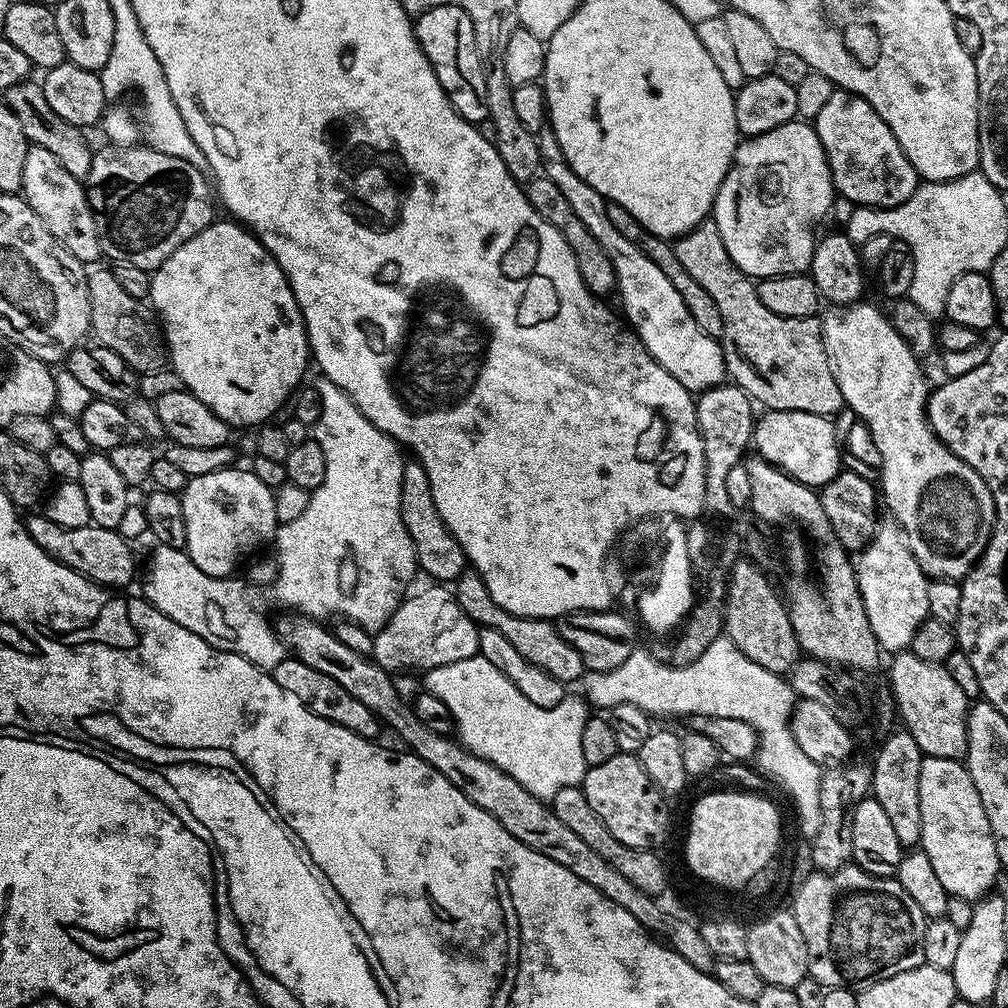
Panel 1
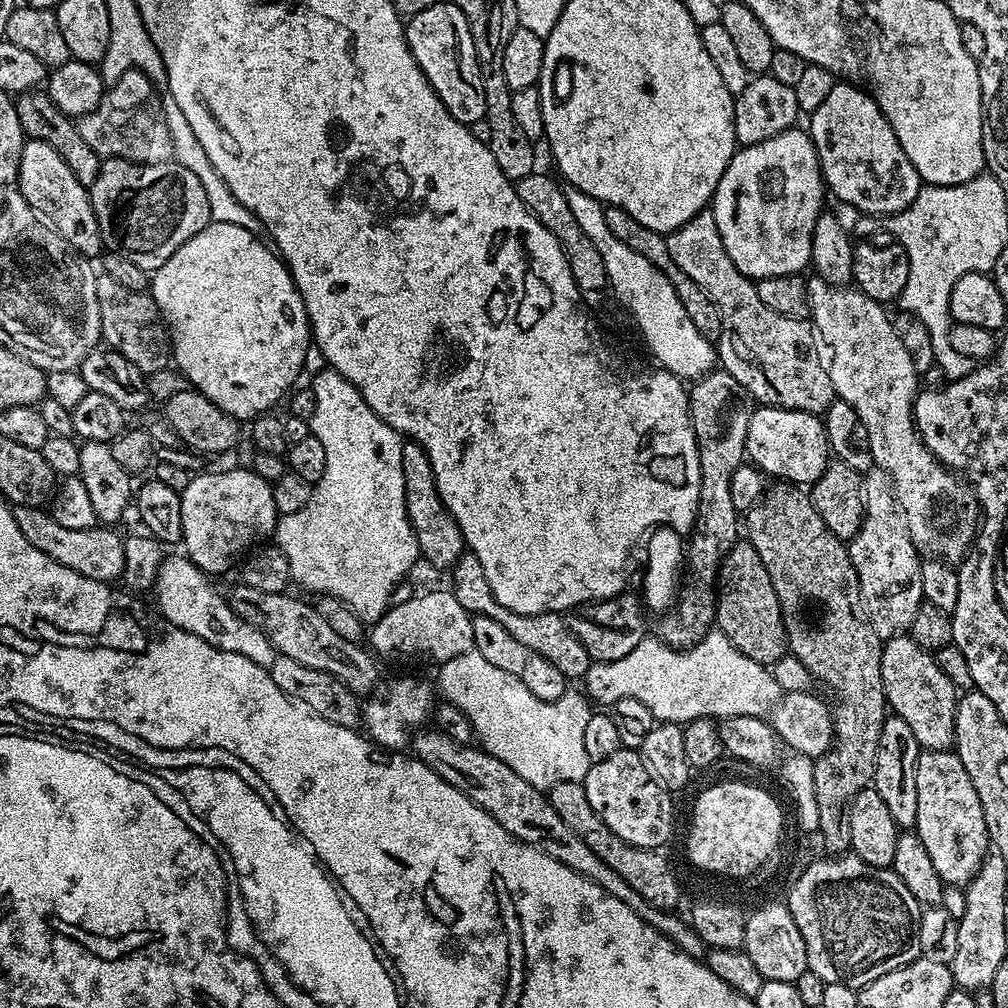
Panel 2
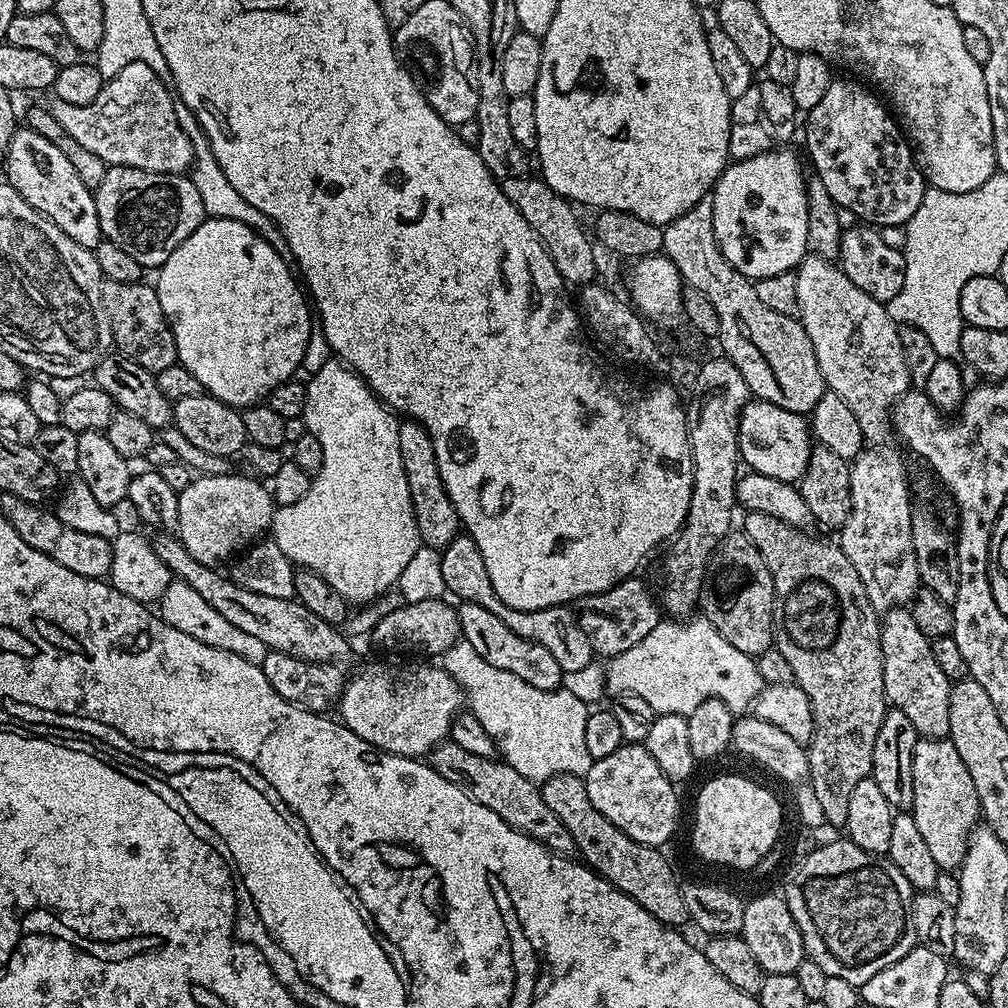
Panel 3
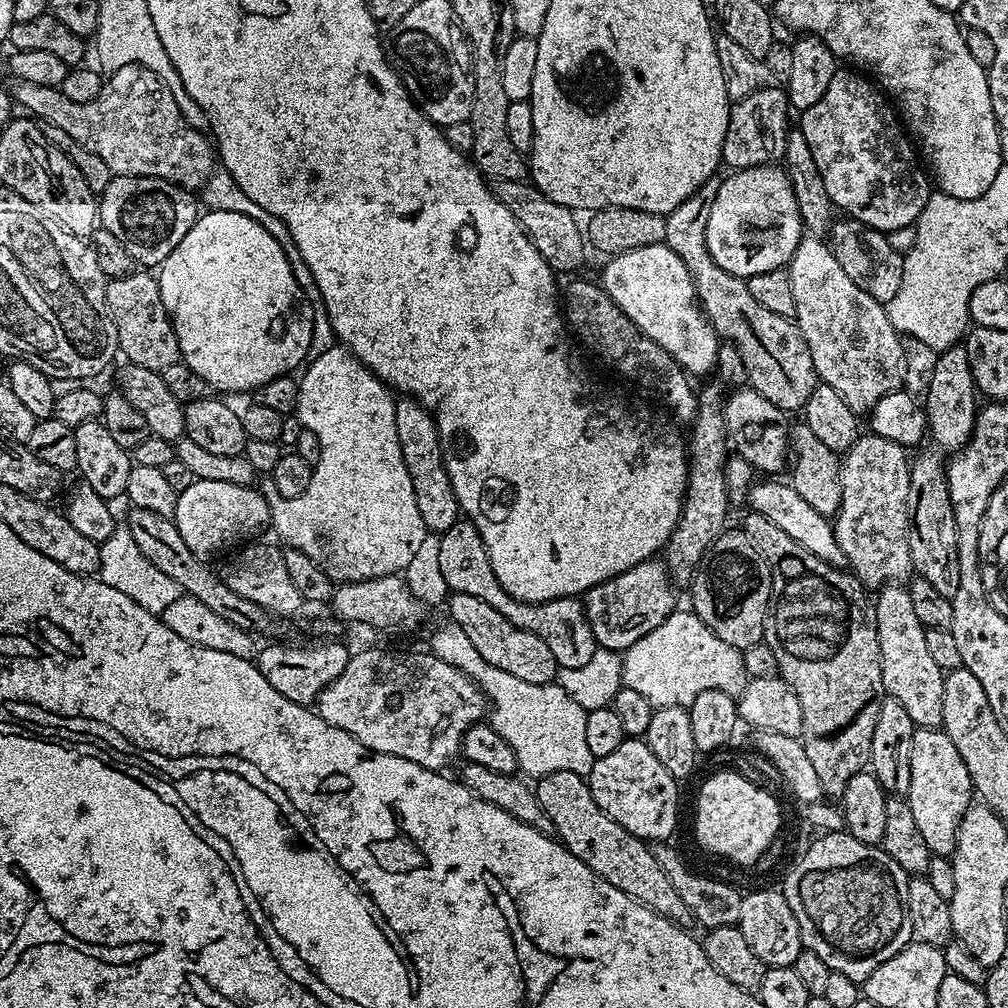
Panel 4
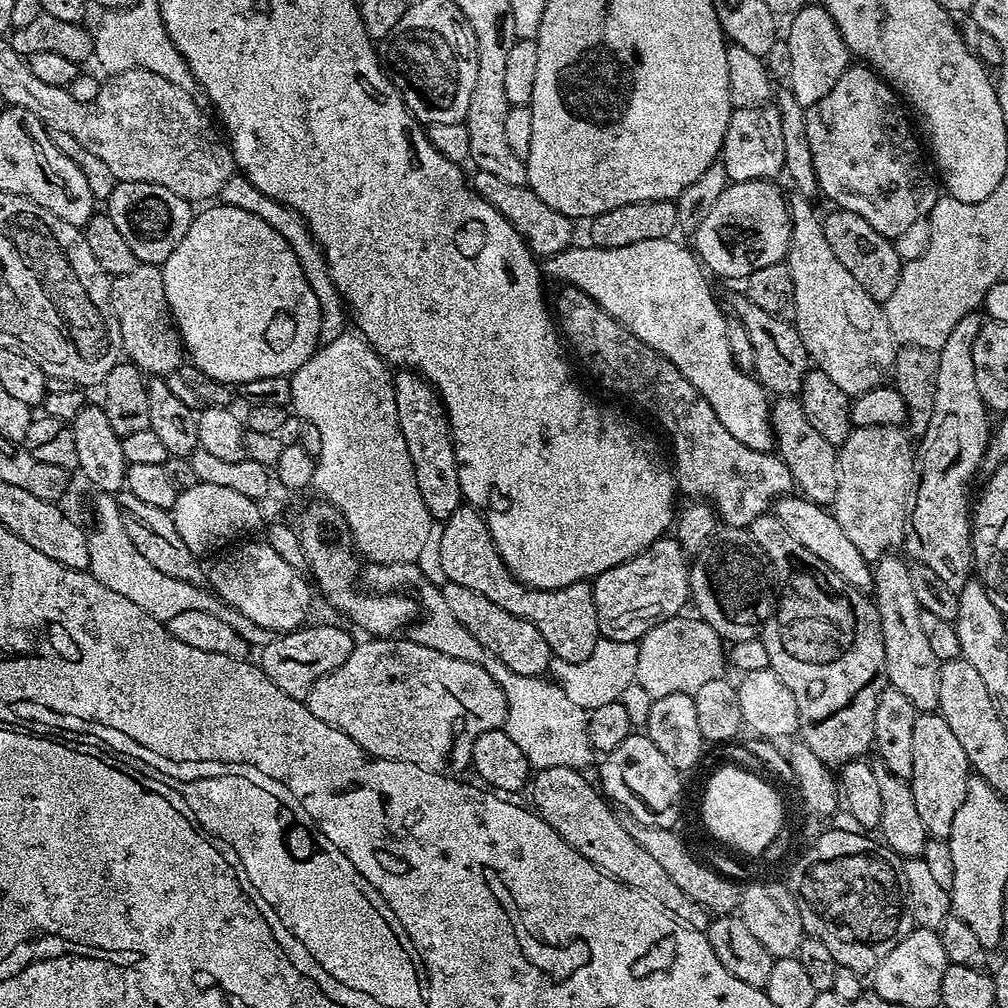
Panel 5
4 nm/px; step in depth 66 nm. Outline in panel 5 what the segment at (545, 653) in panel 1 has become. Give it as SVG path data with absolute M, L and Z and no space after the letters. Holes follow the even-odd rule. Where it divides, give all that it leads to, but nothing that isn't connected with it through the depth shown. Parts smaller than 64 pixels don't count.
M467 502L461 503L460 508L443 521L443 526L439 557L447 583L467 586L502 606L502 610L514 614L514 618L530 622L530 626L546 638L546 646L550 646L555 659L586 662L586 658L594 654L594 646L602 637L598 630L598 610L594 610L591 583L571 584L554 590L527 588L502 562L484 517Z

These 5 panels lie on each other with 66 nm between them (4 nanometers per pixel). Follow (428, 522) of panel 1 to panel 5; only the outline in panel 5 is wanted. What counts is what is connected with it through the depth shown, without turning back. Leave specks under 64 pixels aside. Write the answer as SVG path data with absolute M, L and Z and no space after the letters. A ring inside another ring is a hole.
M400 370L392 381L394 406L398 406L398 426L402 426L402 438L406 438L406 450L410 450L410 462L414 466L414 478L430 510L433 521L445 521L462 503L458 466L454 458L452 431L448 429L448 416L435 388L411 370Z

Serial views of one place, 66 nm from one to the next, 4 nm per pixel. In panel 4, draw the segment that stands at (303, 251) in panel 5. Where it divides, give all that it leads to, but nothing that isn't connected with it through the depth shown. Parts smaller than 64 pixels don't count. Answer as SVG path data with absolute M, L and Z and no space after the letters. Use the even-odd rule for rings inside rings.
M223 170L213 171L212 177L204 184L202 195L204 195L204 200L202 196L202 204L205 209L214 212L246 214L246 218L254 218L254 222L266 226L266 230L270 230L270 234L274 234L274 238L278 238L278 242L282 246L282 254L286 254L286 262L290 262L290 270L294 270L294 278L298 278L298 286L302 286L302 294L306 294L307 300L311 303L314 326L311 332L308 360L311 361L334 348L338 341L333 332L333 324L330 322L328 311L326 310L325 300L320 288L318 288L318 284L314 280L312 271L310 271L310 266L306 266L306 262L302 259L302 254L298 254L298 245L294 243L294 238L290 238L290 230L286 230L282 218L274 218L274 214L270 214L270 210L262 210L262 206L258 206L258 202L252 201L249 196L240 189L238 182L234 182L232 175Z

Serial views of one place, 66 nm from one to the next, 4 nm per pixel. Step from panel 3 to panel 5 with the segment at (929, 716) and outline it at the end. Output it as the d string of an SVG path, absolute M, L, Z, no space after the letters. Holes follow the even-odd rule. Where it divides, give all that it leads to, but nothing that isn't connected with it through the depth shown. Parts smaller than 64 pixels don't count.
M889 554L875 561L872 569L876 592L874 603L880 616L884 643L884 676L891 687L900 690L910 700L917 713L932 714L940 707L938 674L941 661L936 659L934 650L930 650L930 641L922 630L918 598L914 598L914 586L910 586L910 567L903 559L903 555Z

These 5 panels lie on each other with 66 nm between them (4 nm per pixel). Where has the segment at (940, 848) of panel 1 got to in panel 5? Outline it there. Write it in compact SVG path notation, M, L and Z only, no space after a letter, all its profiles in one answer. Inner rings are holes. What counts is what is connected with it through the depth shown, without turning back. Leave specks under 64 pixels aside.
M938 714L917 715L914 722L914 770L911 785L914 807L922 817L929 837L947 838L952 829L954 814L966 798L966 786L970 779L970 769L966 750L958 743L958 738L950 731L950 726Z

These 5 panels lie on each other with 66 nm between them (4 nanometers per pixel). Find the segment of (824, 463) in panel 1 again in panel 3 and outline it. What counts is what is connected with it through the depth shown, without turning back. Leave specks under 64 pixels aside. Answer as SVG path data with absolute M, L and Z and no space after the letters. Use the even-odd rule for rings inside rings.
M749 399L738 422L740 459L751 471L778 478L778 482L796 484L806 474L814 447L814 433L809 421L799 412L782 410L765 400Z

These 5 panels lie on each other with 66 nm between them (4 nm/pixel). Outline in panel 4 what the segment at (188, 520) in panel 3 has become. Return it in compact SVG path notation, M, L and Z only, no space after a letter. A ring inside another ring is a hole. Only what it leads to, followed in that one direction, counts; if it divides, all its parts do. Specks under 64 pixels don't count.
M196 479L176 497L174 519L178 534L182 534L182 542L186 542L186 546L190 546L190 550L198 558L211 561L212 556L219 552L232 547L235 549L259 537L256 535L270 524L270 500L255 490L252 486L234 486L234 482L206 482Z

